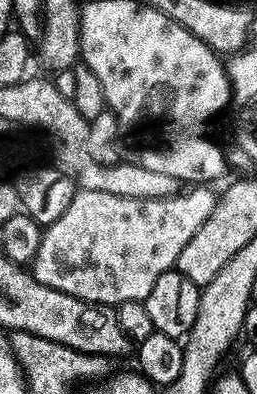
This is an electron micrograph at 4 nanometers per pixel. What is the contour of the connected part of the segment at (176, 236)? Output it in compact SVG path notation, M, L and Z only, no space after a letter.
M191 188L188 192L186 189L164 200L134 200L98 190L76 191L73 206L69 206L69 210L65 210L65 214L44 231L33 274L37 282L53 290L61 290L61 294L69 294L86 304L120 306L133 301L146 302L161 274L176 267L182 251L213 217L219 199L207 188Z

